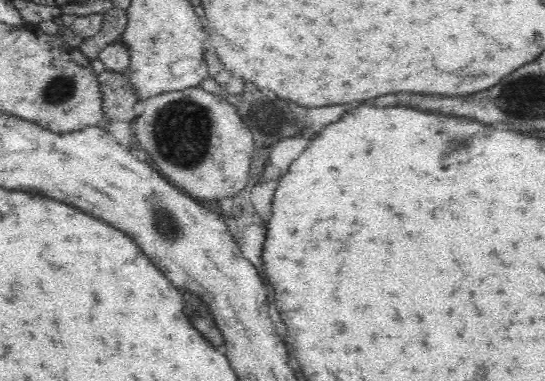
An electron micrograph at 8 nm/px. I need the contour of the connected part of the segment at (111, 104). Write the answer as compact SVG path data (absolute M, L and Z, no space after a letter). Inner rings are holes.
M106 68L98 74L98 81L103 93L103 112L106 121L131 121L136 118L135 104L140 98L129 81L127 70L114 71Z

